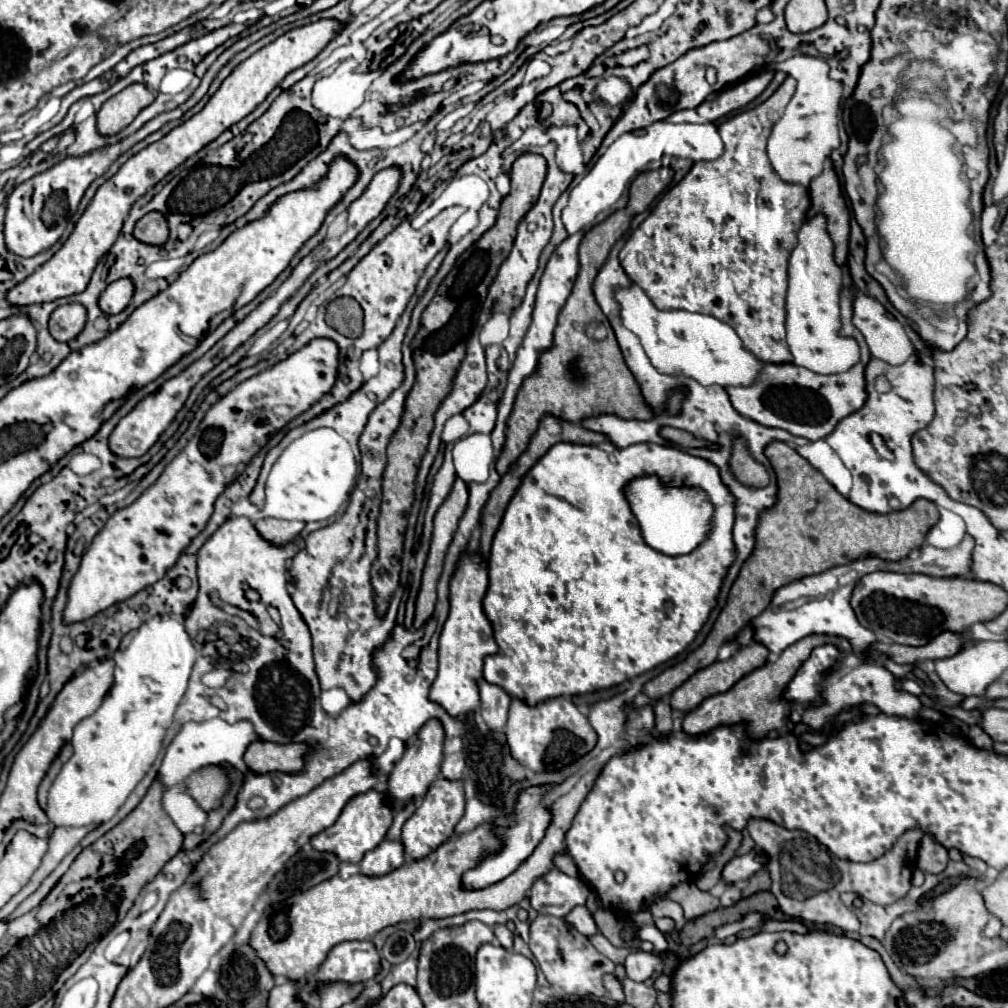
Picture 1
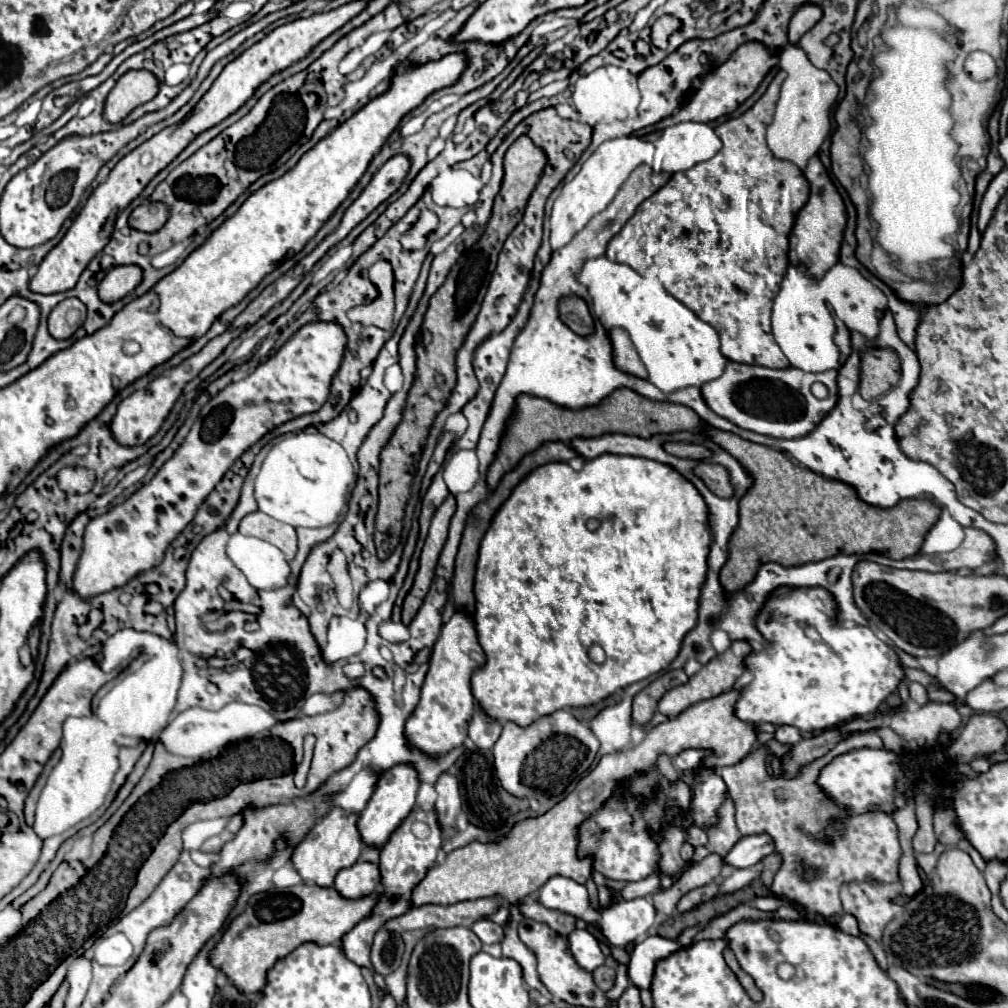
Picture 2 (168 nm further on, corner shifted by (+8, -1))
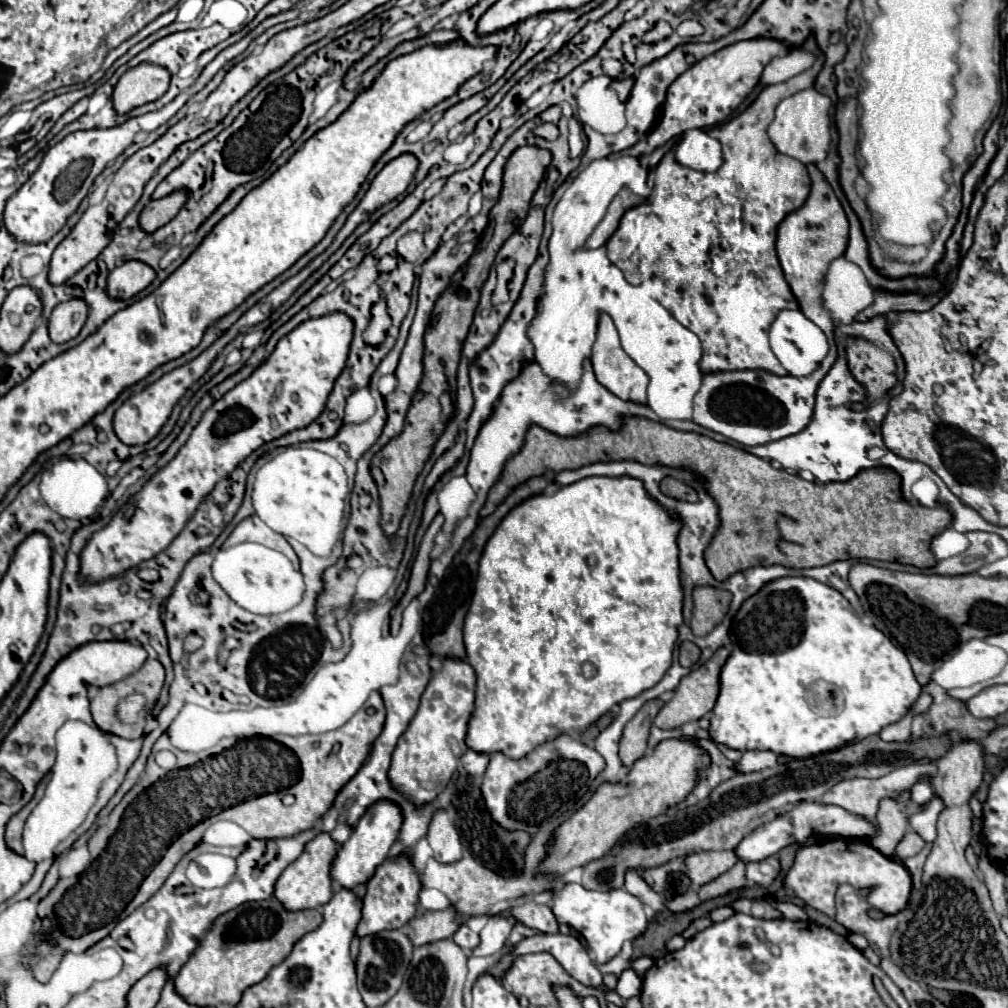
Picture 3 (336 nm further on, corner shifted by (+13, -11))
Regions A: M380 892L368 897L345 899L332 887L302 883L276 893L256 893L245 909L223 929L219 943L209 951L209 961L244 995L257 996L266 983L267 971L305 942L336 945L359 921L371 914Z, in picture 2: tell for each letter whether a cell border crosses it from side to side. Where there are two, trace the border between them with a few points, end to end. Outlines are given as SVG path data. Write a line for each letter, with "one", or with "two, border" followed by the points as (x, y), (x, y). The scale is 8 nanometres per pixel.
A: one

